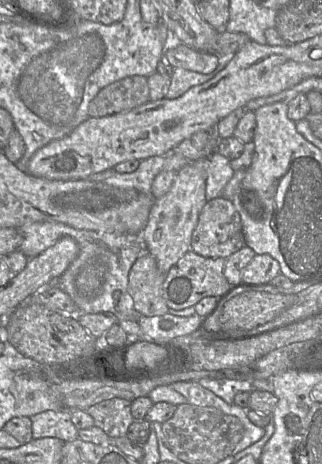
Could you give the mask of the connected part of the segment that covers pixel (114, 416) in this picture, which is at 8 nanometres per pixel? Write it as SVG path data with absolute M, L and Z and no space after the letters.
M121 398L102 401L86 411L93 417L95 426L111 439L126 436L129 426L135 421L131 414L131 402Z

